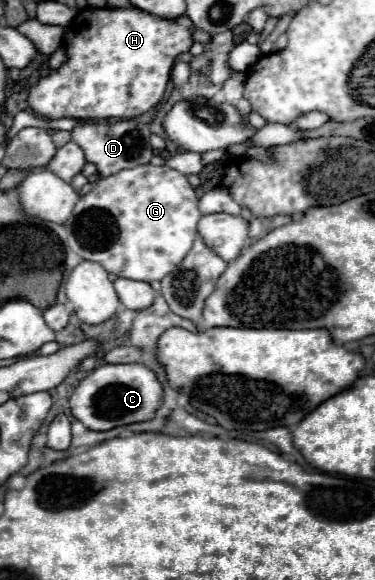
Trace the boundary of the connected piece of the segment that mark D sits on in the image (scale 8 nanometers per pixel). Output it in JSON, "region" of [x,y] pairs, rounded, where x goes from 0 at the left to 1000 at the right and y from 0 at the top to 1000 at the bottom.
{"region":[[[315,205],[315,209],[224,209],[192,222],[192,243],[219,253],[229,278],[251,281],[267,305],[304,302],[325,291],[352,291],[368,284],[400,281],[411,260],[395,250],[400,226],[389,212],[363,205]]]}

